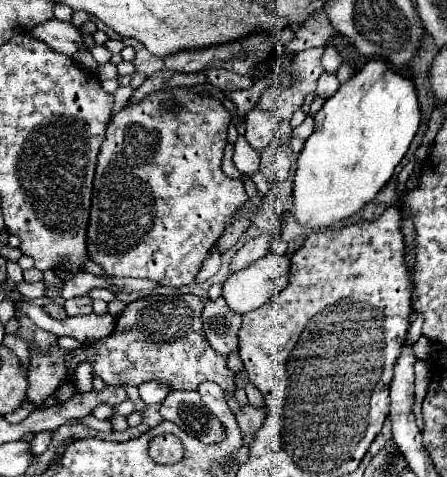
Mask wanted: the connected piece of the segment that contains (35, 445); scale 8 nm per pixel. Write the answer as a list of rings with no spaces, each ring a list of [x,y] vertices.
[[[52,430],[38,432],[38,434],[34,436],[34,440],[30,442],[30,446],[32,446],[32,452],[34,452],[36,456],[40,456],[40,454],[42,454],[42,452],[48,448],[48,444],[50,444],[52,436],[54,436],[54,432],[52,432]]]

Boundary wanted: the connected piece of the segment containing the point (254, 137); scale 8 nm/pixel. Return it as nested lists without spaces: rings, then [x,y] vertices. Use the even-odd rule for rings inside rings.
[[[250,110],[246,114],[246,138],[250,142],[250,146],[258,152],[264,152],[264,144],[272,140],[274,130],[278,128],[280,120],[264,110]]]

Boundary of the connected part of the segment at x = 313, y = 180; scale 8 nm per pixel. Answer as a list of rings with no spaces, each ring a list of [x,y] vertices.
[[[368,60],[366,66],[330,96],[314,114],[314,132],[306,138],[298,154],[296,174],[292,182],[292,216],[300,226],[318,230],[334,226],[360,210],[382,190],[394,174],[394,168],[404,158],[416,130],[420,126],[420,106],[414,84],[402,74],[394,72],[382,60]]]

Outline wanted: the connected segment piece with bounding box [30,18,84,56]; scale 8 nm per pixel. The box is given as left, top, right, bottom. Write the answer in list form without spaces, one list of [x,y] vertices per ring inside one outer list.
[[[58,18],[48,20],[48,24],[38,24],[36,28],[30,30],[30,34],[66,56],[72,56],[74,52],[84,48],[84,40],[82,40],[78,28],[74,28],[70,22],[62,22]]]

